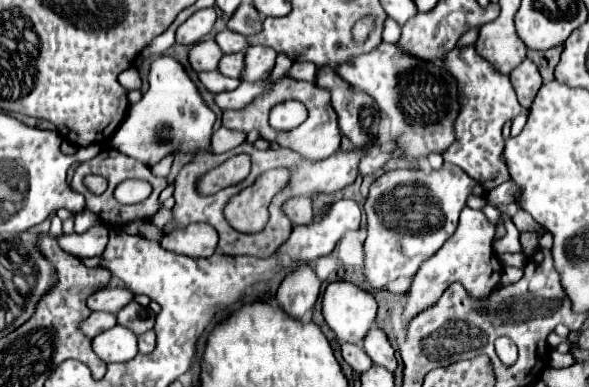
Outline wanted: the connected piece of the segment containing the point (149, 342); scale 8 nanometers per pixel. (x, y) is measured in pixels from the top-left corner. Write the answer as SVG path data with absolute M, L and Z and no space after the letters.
M147 331L137 337L139 353L151 353L155 349L155 331Z

